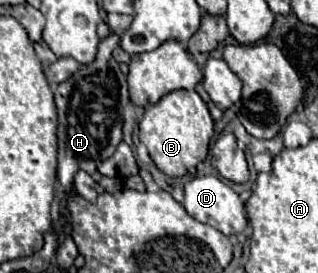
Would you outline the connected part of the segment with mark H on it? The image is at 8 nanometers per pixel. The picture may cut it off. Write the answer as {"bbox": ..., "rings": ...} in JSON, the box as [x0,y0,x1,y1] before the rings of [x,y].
{"bbox":[55,33,129,189],"rings":[[[111,33],[99,43],[99,53],[93,63],[81,65],[67,81],[59,83],[55,89],[55,105],[59,113],[59,165],[57,175],[63,189],[71,189],[75,171],[83,169],[93,173],[97,165],[109,159],[115,153],[115,147],[121,143],[121,111],[129,99],[127,79],[119,69],[119,63],[113,59],[113,49],[119,43],[119,35]]]}

